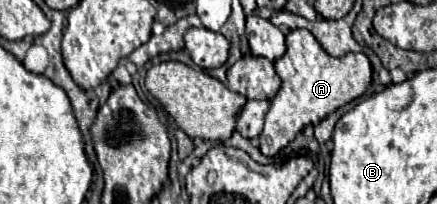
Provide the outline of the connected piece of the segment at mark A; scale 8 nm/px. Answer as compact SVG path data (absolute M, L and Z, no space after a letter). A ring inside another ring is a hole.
M304 28L290 30L286 34L286 54L274 62L274 68L282 80L282 86L270 100L264 130L258 138L258 146L264 156L276 156L296 138L298 132L302 132L304 126L318 124L340 106L362 96L372 80L372 66L366 54L350 52L346 56L334 58L318 44L314 34Z

